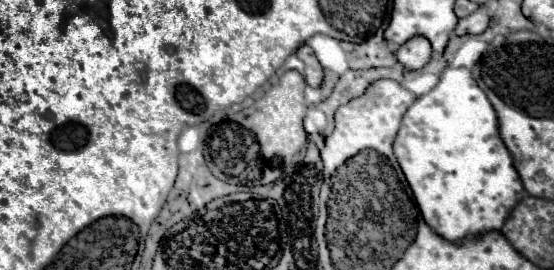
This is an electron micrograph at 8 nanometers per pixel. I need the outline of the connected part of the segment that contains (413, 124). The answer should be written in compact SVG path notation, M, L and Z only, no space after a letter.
M446 68L440 76L440 82L436 74L420 74L418 78L404 82L404 86L420 98L402 118L402 126L394 142L394 154L414 192L424 220L438 234L452 242L458 242L470 234L500 230L512 206L524 198L524 186L512 166L510 152L500 140L498 118L490 100L478 88L468 68Z

